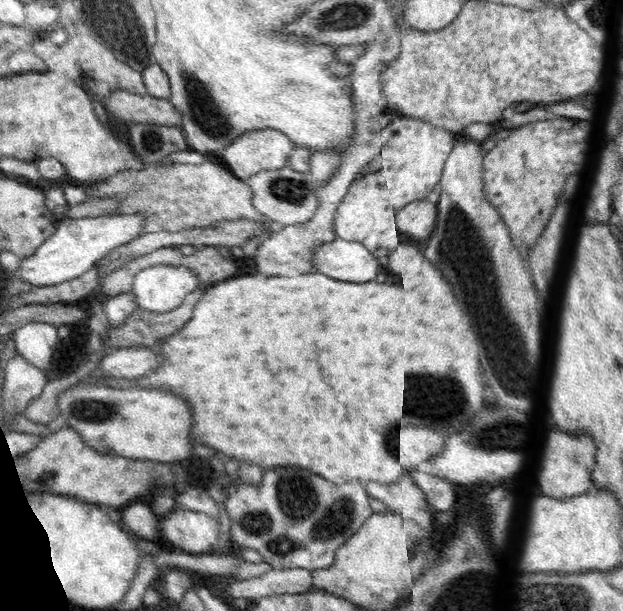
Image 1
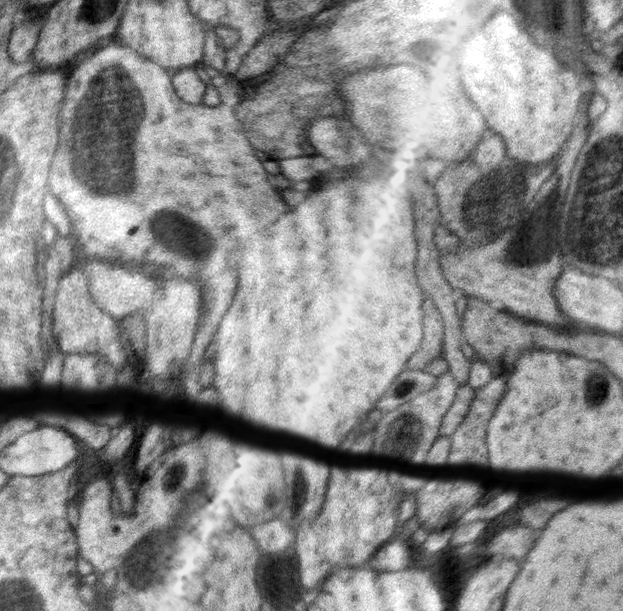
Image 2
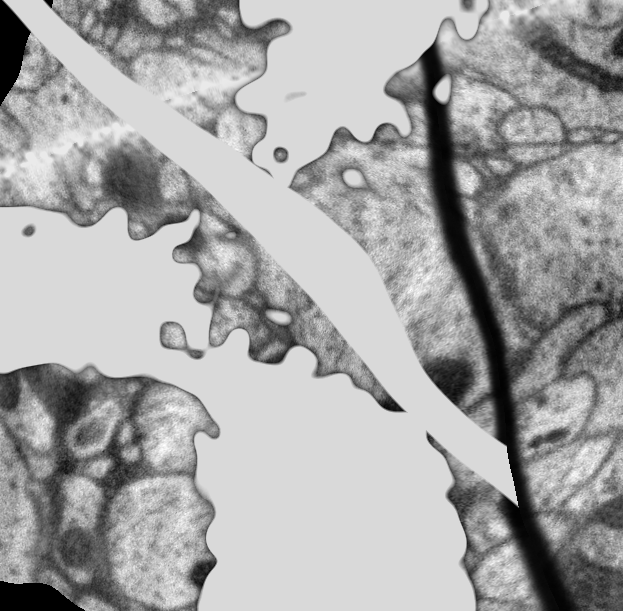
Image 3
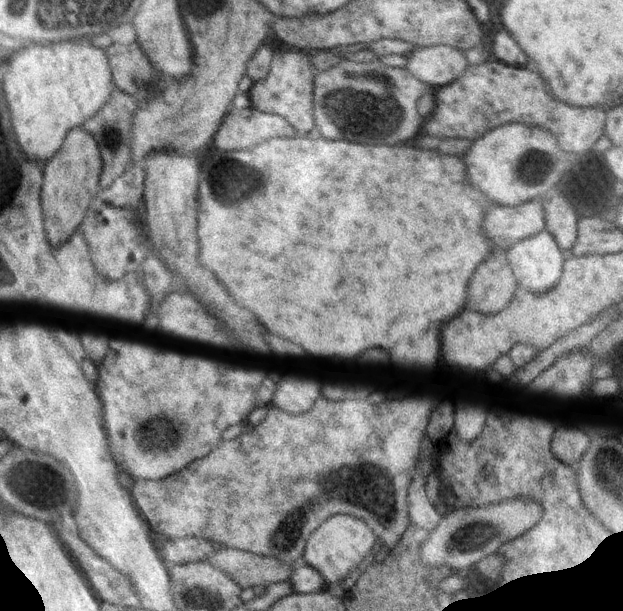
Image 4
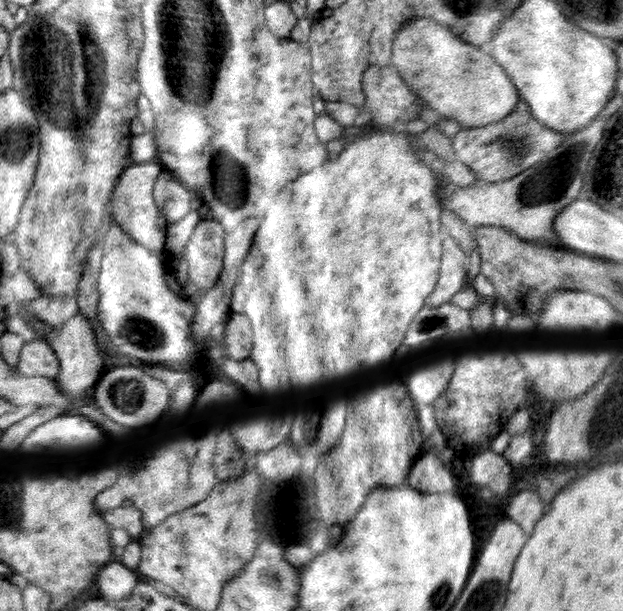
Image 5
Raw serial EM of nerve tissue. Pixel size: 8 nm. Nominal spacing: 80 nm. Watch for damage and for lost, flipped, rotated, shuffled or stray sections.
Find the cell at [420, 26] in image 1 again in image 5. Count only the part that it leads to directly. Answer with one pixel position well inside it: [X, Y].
[4, 149]

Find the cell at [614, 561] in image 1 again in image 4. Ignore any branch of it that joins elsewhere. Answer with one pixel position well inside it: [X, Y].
[48, 89]

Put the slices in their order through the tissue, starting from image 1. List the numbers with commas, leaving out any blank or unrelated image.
1, 4, 3, 5, 2

